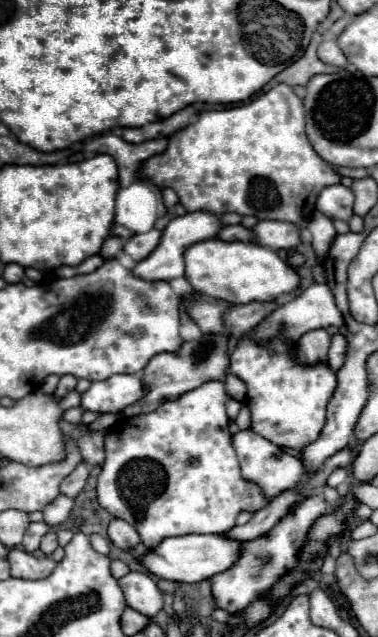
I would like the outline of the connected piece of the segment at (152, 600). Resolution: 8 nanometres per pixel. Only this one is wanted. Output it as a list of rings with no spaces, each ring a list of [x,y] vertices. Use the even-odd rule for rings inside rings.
[[[129,572],[119,578],[119,586],[125,594],[127,606],[141,612],[147,618],[153,618],[163,608],[161,590],[153,582],[153,578],[145,572]]]

